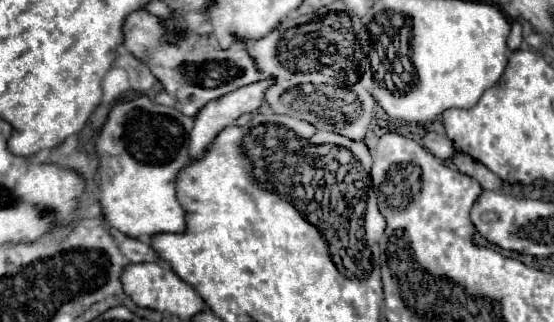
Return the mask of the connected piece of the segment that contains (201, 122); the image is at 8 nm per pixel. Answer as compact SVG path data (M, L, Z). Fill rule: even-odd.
M263 79L257 83L251 83L249 87L241 87L229 95L223 95L221 99L215 99L213 103L207 103L195 117L195 127L191 131L191 143L189 143L189 157L201 159L213 139L229 125L235 123L237 117L243 113L253 113L263 103L265 87L269 87L273 79Z

